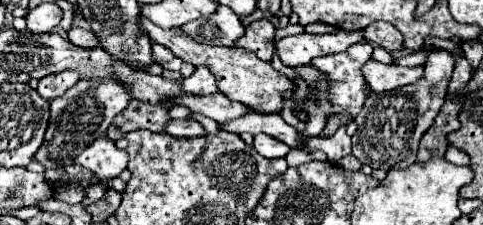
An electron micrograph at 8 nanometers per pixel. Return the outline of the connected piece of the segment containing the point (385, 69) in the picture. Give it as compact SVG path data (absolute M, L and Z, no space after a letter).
M370 59L362 67L362 75L374 93L392 91L422 79L424 67L400 67L400 65L382 65Z

